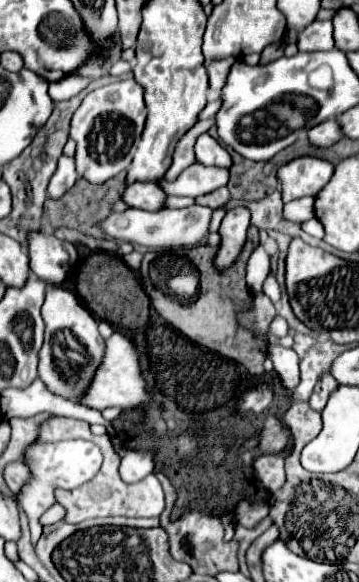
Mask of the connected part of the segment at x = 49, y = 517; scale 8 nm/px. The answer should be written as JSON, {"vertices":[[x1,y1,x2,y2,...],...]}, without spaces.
{"vertices":[[55,503,41,515,39,521,41,521,41,525,55,525,55,523,63,521,63,515,65,515,65,509,59,503]]}

